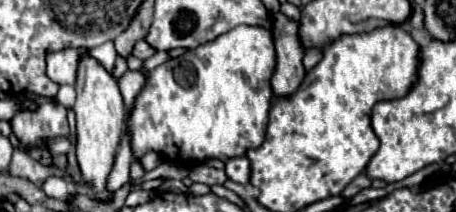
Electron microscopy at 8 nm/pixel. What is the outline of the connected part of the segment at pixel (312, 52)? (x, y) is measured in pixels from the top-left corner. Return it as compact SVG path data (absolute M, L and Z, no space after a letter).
M309 48L305 51L303 57L303 64L306 71L312 69L322 58L321 50L317 48Z

